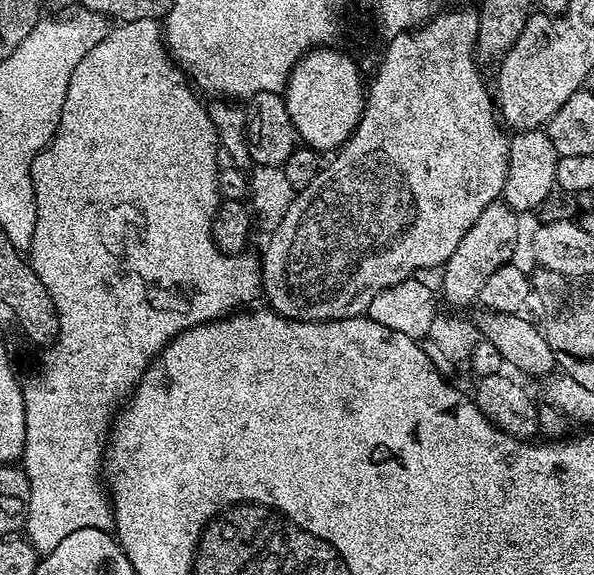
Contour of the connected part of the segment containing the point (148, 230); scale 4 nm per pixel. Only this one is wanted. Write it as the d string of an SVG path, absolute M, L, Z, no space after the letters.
M143 18L142 20L134 20L133 22L121 22L113 25L109 29L106 37L98 44L94 44L94 48L90 48L90 52L86 52L86 56L82 56L81 62L78 63L78 68L74 68L74 76L70 76L70 88L66 88L66 100L62 104L62 116L60 123L56 129L56 135L52 137L52 141L35 155L32 159L32 184L36 193L37 202L37 223L34 227L33 242L30 247L30 263L42 280L42 284L46 286L46 291L53 298L53 302L57 308L57 315L60 318L59 337L56 338L54 345L47 351L49 353L44 358L44 363L40 366L40 375L33 380L32 383L23 387L24 392L24 407L26 408L26 444L24 445L24 456L22 459L22 468L26 472L26 476L30 480L30 504L28 505L28 518L24 522L24 530L32 547L41 555L51 552L54 548L58 548L58 544L62 544L62 540L66 540L66 536L72 535L74 532L82 532L82 528L98 528L99 530L111 531L114 526L112 516L112 503L109 495L106 493L106 486L102 478L102 463L105 461L106 454L106 439L110 434L110 427L117 417L118 410L116 405L123 403L135 391L136 385L140 383L140 378L144 375L145 370L152 365L156 355L168 345L172 339L180 335L183 330L189 330L195 326L200 326L204 322L217 321L225 312L235 311L237 308L243 307L244 294L249 294L252 298L260 298L262 294L262 266L259 261L256 262L251 258L251 253L241 252L239 254L225 254L223 250L217 246L216 241L212 238L212 217L216 214L218 205L218 197L216 198L216 190L218 191L218 165L216 166L216 150L218 154L218 135L214 124L208 115L208 106L205 103L200 103L197 91L190 85L189 79L186 77L183 70L174 61L164 38L164 32L161 23L155 18Z

